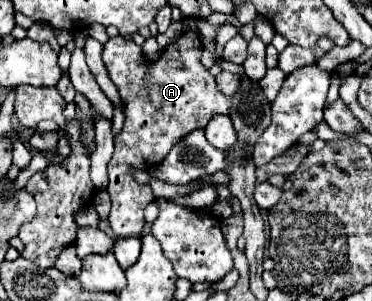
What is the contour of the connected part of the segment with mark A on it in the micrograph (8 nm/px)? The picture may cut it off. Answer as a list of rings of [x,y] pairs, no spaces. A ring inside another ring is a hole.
[[[191,31],[183,33],[175,43],[167,45],[161,57],[153,61],[149,67],[144,63],[141,47],[121,36],[110,38],[103,45],[102,60],[125,105],[125,125],[121,133],[115,137],[115,153],[108,164],[108,194],[113,201],[109,225],[117,237],[133,237],[133,235],[139,237],[145,225],[143,211],[151,201],[155,201],[155,197],[147,185],[139,185],[135,181],[131,170],[151,169],[159,165],[167,157],[171,147],[179,143],[185,135],[189,135],[195,129],[205,129],[207,121],[211,121],[215,115],[229,115],[231,97],[223,95],[215,87],[215,77],[201,65],[201,39]]]

